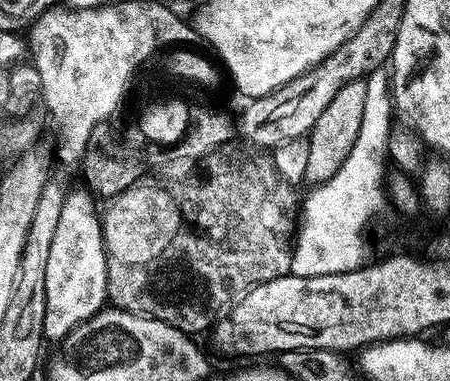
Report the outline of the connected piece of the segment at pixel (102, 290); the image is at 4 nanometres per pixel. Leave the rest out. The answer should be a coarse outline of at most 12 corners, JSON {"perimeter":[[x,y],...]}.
{"perimeter":[[93,197],[63,199],[46,265],[44,338],[108,302]]}

